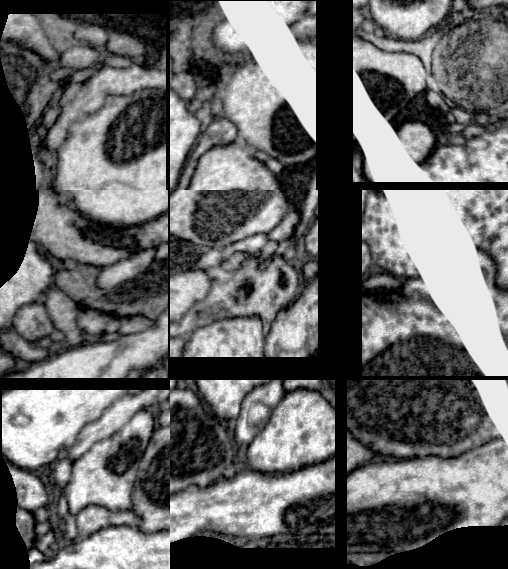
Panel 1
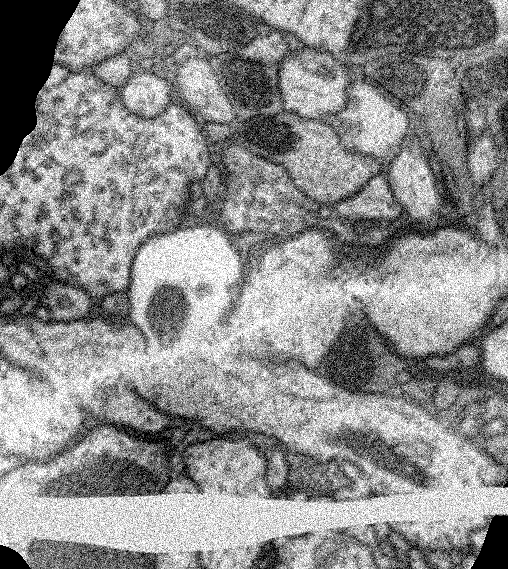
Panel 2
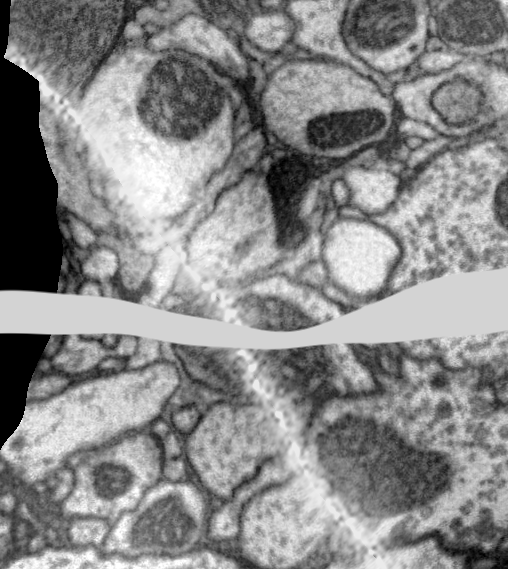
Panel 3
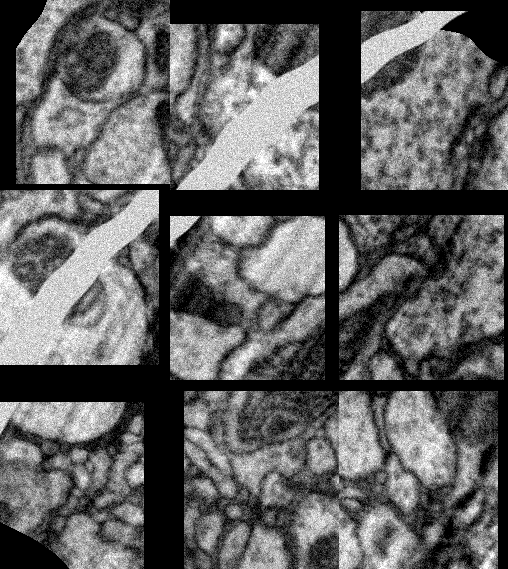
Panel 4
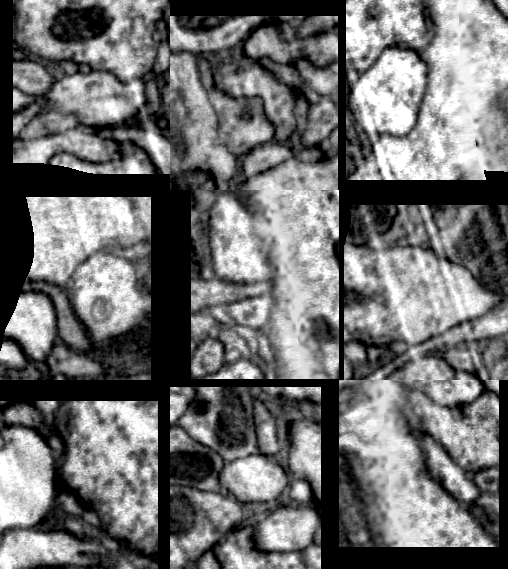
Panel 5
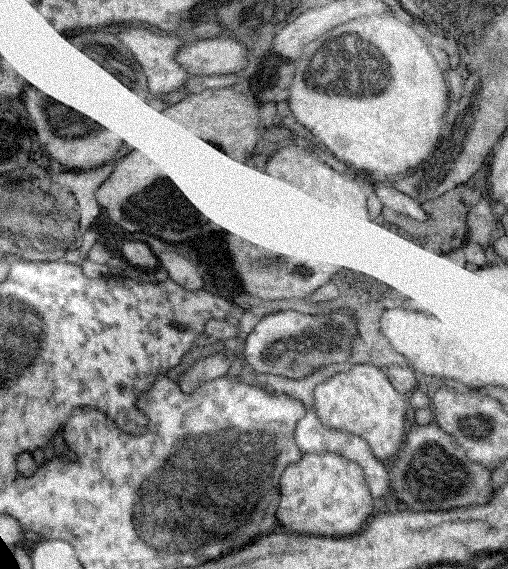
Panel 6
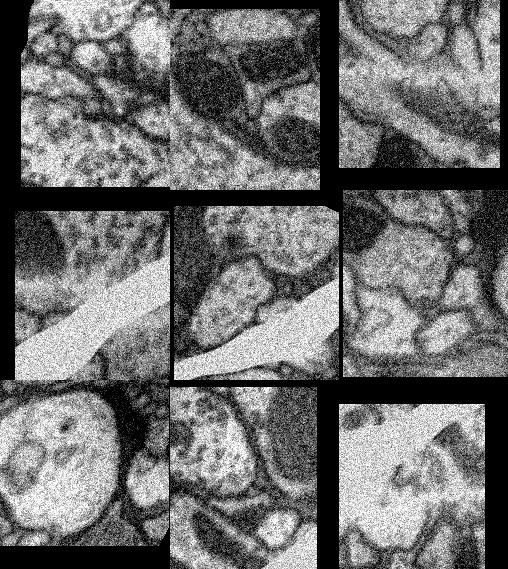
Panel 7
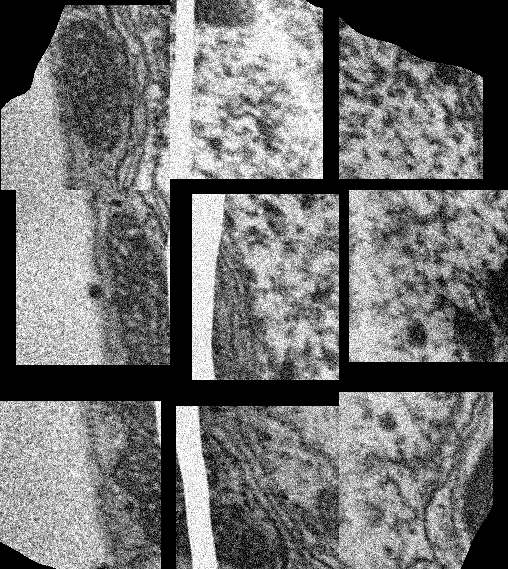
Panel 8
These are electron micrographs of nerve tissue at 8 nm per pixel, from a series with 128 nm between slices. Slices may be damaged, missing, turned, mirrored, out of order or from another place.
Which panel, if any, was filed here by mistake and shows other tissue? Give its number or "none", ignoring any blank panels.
8

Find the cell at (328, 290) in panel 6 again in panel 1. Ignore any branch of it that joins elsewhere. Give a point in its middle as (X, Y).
(233, 262)

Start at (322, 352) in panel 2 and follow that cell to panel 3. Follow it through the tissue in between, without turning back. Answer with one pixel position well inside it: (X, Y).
(241, 238)

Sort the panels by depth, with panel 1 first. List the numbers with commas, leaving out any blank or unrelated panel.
1, 6, 3, 4, 7, 2, 5

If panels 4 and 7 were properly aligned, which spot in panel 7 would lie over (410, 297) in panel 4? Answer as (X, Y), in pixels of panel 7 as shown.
(216, 526)

